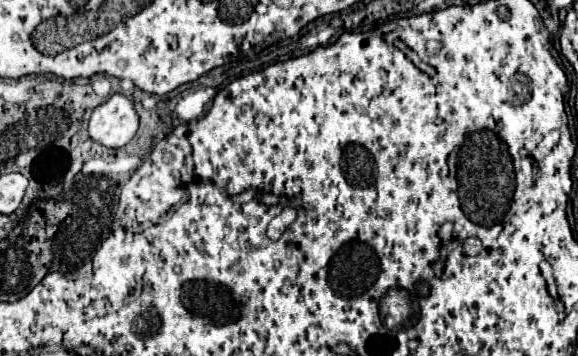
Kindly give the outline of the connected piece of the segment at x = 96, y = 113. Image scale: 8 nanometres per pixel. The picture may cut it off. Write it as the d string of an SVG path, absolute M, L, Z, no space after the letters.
M123 94L109 96L109 100L93 110L89 120L89 136L107 148L121 148L129 144L137 128L139 116L133 102Z

